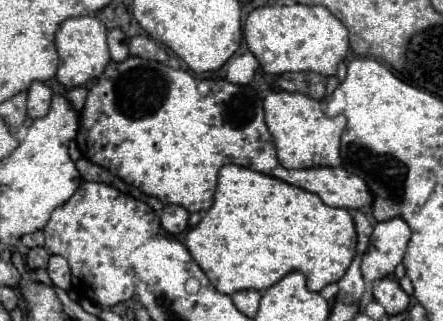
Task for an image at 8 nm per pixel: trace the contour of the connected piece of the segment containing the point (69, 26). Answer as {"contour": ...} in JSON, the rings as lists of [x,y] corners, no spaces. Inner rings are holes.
{"contour":[[[79,16],[65,20],[55,36],[55,46],[59,52],[57,80],[67,88],[85,86],[89,80],[99,78],[105,66],[111,62],[107,48],[107,28],[97,16]]]}

